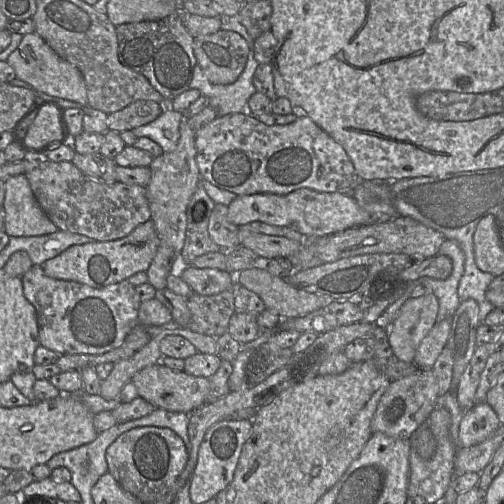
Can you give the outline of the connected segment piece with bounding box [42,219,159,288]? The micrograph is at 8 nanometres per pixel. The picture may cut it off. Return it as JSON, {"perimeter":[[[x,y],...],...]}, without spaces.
{"perimeter":[[[150,219],[122,239],[73,245],[44,262],[42,269],[47,276],[54,279],[75,281],[93,288],[104,288],[127,280],[138,272],[146,272],[157,253],[158,246],[159,238]]]}

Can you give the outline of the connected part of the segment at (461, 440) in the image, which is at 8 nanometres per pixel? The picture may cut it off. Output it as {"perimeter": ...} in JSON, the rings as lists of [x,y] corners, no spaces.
{"perimeter":[[[486,402],[466,410],[459,425],[458,447],[470,447],[486,440],[501,426],[496,412]]]}

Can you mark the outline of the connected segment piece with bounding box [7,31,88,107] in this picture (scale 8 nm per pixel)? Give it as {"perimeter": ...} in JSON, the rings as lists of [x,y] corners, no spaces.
{"perimeter":[[[35,31],[23,35],[19,46],[9,55],[7,62],[14,69],[16,78],[31,85],[34,91],[46,94],[39,96],[43,98],[58,97],[77,102],[83,107],[88,106],[86,83],[82,73],[76,66],[62,59]]]}

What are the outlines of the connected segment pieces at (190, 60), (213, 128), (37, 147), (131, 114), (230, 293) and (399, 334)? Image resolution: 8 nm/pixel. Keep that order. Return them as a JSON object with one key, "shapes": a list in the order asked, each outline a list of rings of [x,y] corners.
{"shapes":[[[[177,7],[163,19],[125,23],[115,28],[121,64],[145,76],[163,96],[164,104],[189,89],[193,68],[197,64],[193,51],[194,38],[186,27],[187,15],[195,14]]],[[[247,112],[216,117],[195,132],[196,163],[201,178],[237,196],[257,193],[286,195],[301,188],[318,192],[351,194],[361,181],[343,147],[308,116],[287,125],[269,126]]],[[[52,104],[40,109],[30,123],[24,140],[24,147],[30,152],[40,152],[49,147],[61,135],[58,111]]],[[[138,100],[117,112],[107,115],[109,130],[122,132],[146,125],[162,113],[164,104],[154,101]]],[[[235,283],[216,295],[192,294],[187,298],[191,313],[187,329],[214,338],[228,332],[230,319],[235,313],[234,292]]],[[[432,292],[409,298],[401,306],[388,334],[388,342],[399,360],[414,362],[418,346],[436,323],[438,309],[438,299]]]]}

